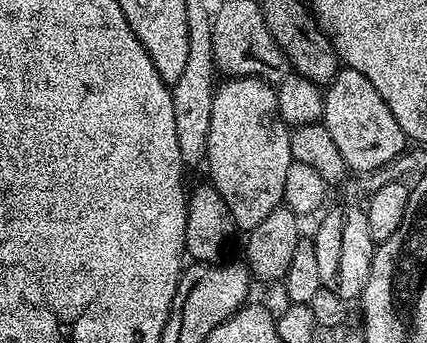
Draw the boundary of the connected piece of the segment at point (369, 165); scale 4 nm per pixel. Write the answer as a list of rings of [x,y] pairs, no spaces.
[[[342,67],[332,84],[323,92],[325,98],[325,115],[323,123],[331,130],[331,138],[335,146],[339,146],[339,154],[343,154],[346,169],[372,174],[383,166],[390,164],[396,156],[406,151],[407,138],[403,130],[399,130],[399,122],[395,122],[395,114],[387,110],[387,102],[379,98],[379,90],[359,74],[359,70]]]

